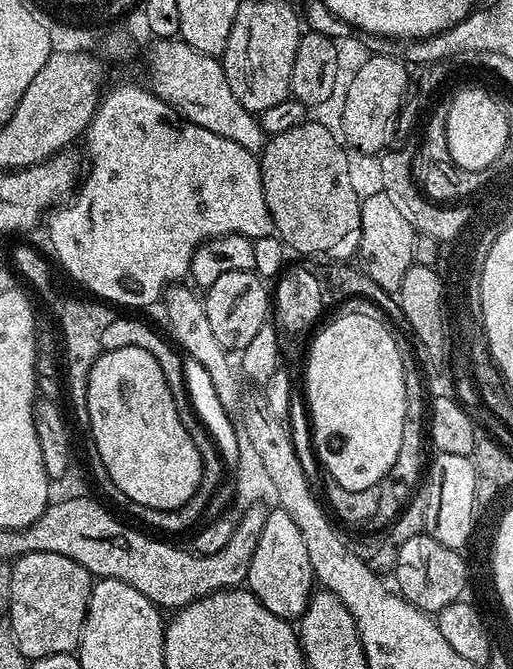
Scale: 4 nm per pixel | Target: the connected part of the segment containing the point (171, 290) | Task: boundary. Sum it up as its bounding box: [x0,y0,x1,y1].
[164,284,242,415]

